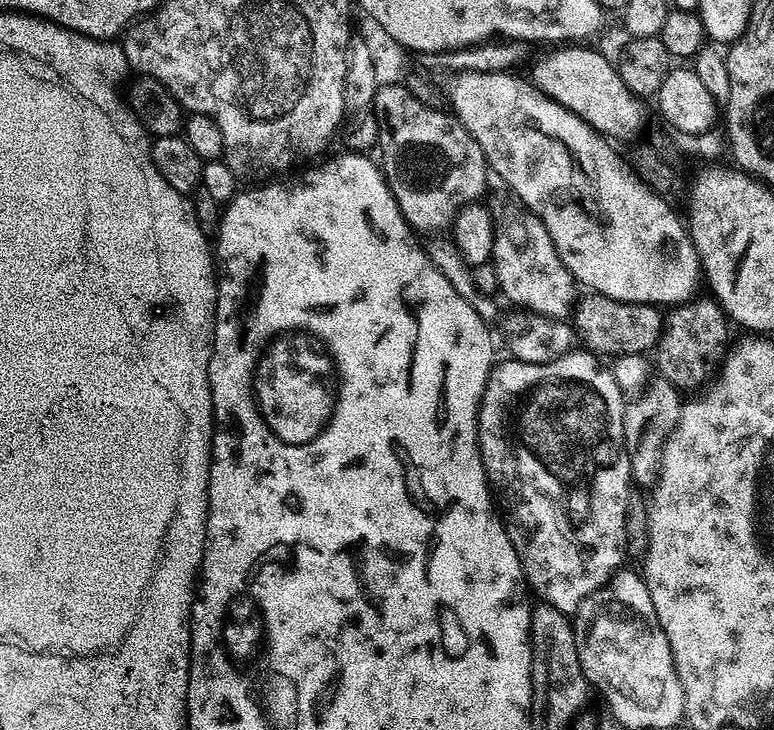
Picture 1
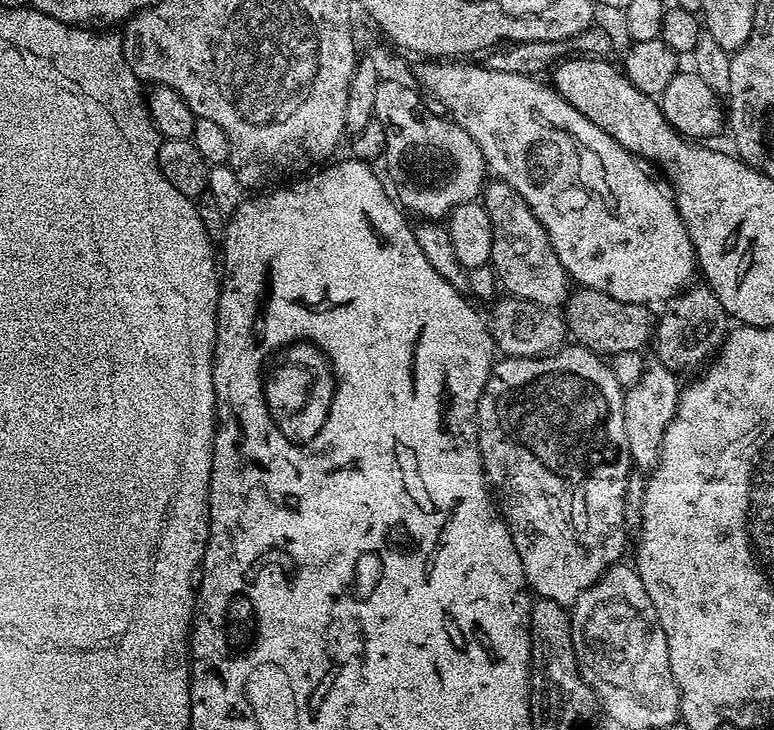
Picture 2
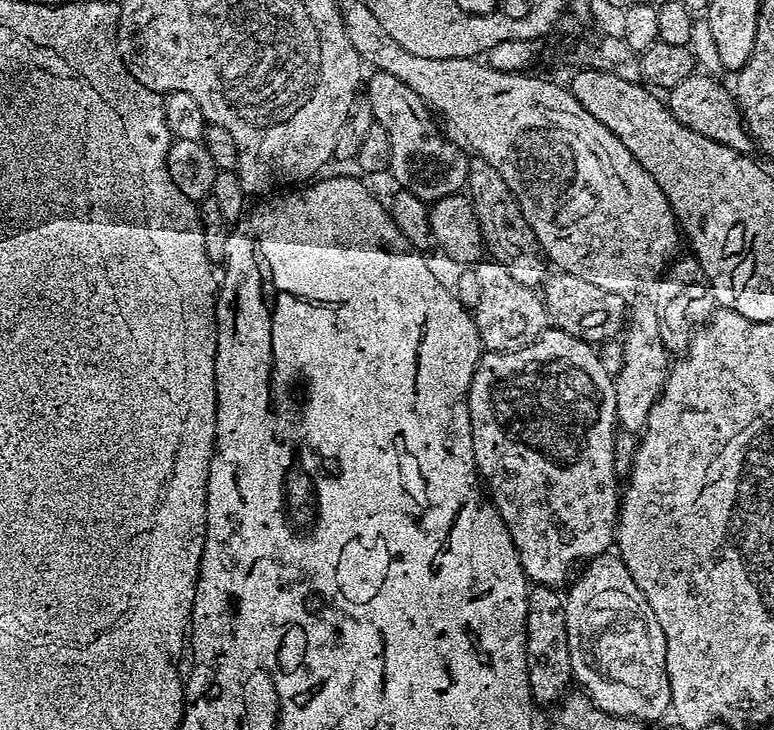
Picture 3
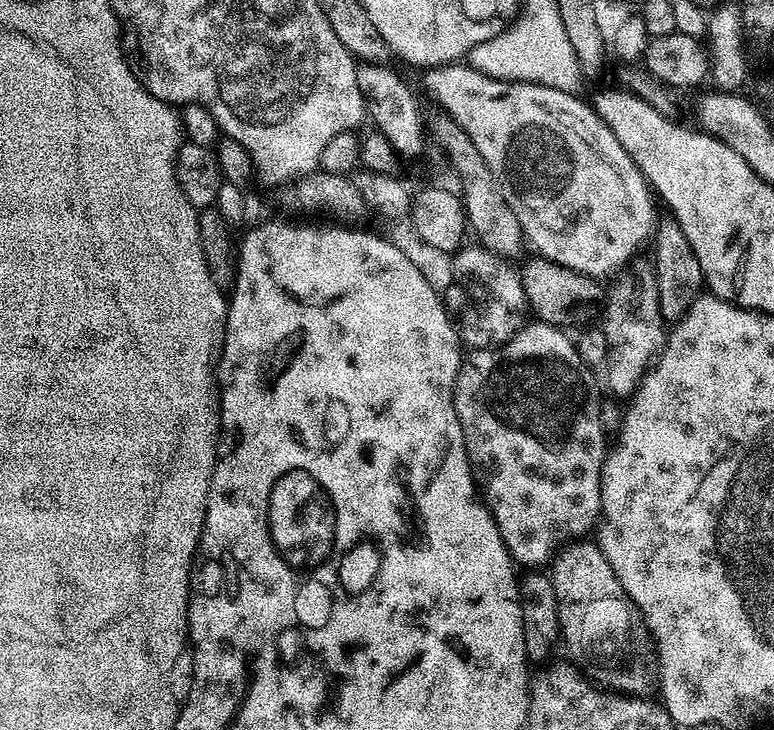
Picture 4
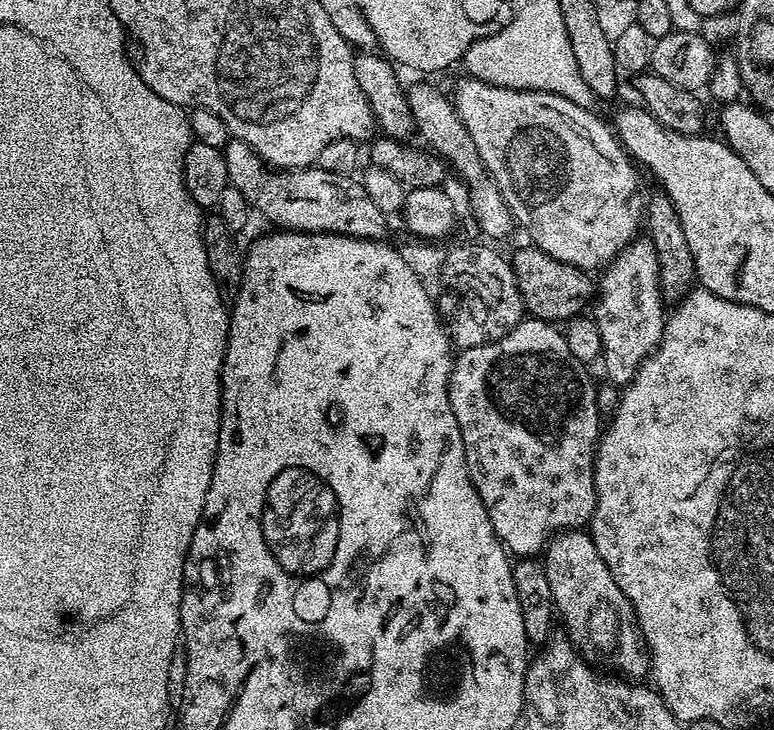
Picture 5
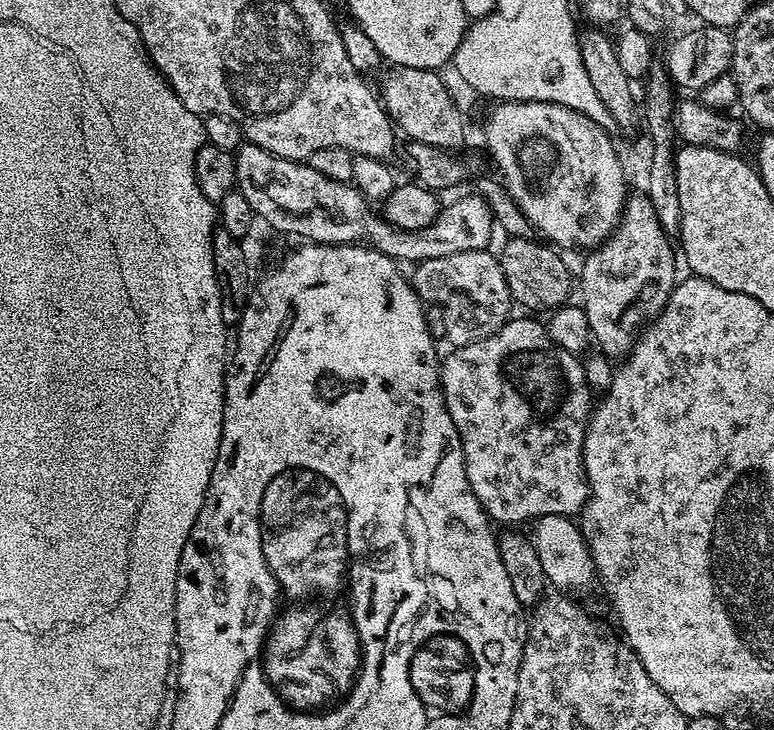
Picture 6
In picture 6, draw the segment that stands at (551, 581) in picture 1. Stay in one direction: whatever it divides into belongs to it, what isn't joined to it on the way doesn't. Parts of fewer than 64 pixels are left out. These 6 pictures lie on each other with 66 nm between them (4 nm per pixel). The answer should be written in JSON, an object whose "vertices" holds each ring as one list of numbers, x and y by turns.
{"vertices":[[509,319,490,338,452,348,440,365,440,389,460,435,466,478,489,521,504,524,500,526,524,526,520,524,527,525,543,515,572,518,588,501,584,439,594,393,588,387,581,357,556,345,543,323,516,319]]}

